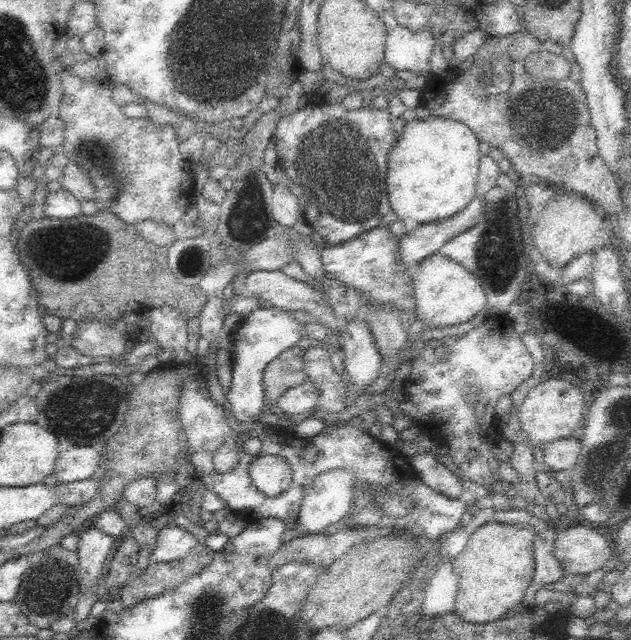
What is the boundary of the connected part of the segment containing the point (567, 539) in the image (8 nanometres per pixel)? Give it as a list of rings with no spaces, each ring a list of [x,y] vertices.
[[[576,525],[557,534],[554,557],[562,563],[566,574],[590,574],[611,560],[612,544],[605,538],[602,528]]]

